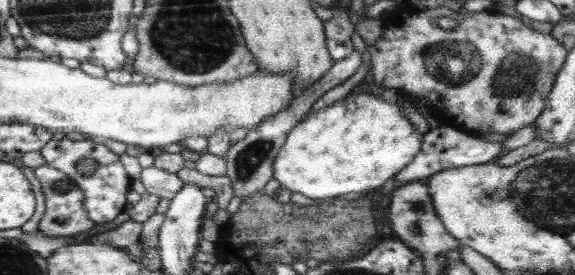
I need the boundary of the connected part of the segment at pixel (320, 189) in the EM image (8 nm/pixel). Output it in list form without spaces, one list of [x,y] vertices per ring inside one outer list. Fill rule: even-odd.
[[[350,92],[331,106],[309,113],[285,138],[273,162],[273,178],[283,187],[311,199],[327,199],[347,193],[377,189],[407,167],[422,149],[421,135],[411,127],[397,104],[385,103],[379,95],[369,92]]]

